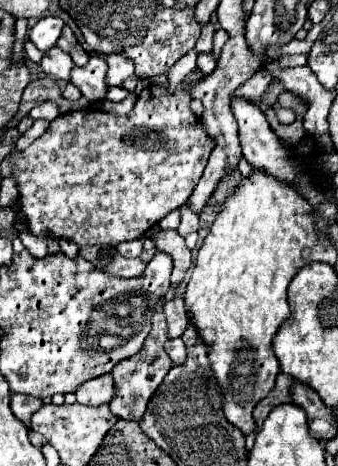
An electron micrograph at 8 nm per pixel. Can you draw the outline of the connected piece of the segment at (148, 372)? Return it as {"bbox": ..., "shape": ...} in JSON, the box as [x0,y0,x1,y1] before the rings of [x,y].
{"bbox":[109,300,171,420],"shape":[[[157,300],[155,306],[155,314],[153,314],[153,328],[143,344],[143,348],[133,356],[127,358],[123,362],[119,362],[111,374],[115,378],[115,398],[109,402],[111,412],[123,420],[141,420],[149,398],[153,396],[153,392],[157,390],[157,386],[161,384],[161,380],[165,378],[165,374],[171,370],[171,358],[167,356],[167,352],[163,350],[163,344],[167,342],[167,322],[165,322],[165,314],[163,314],[163,300]]]}

